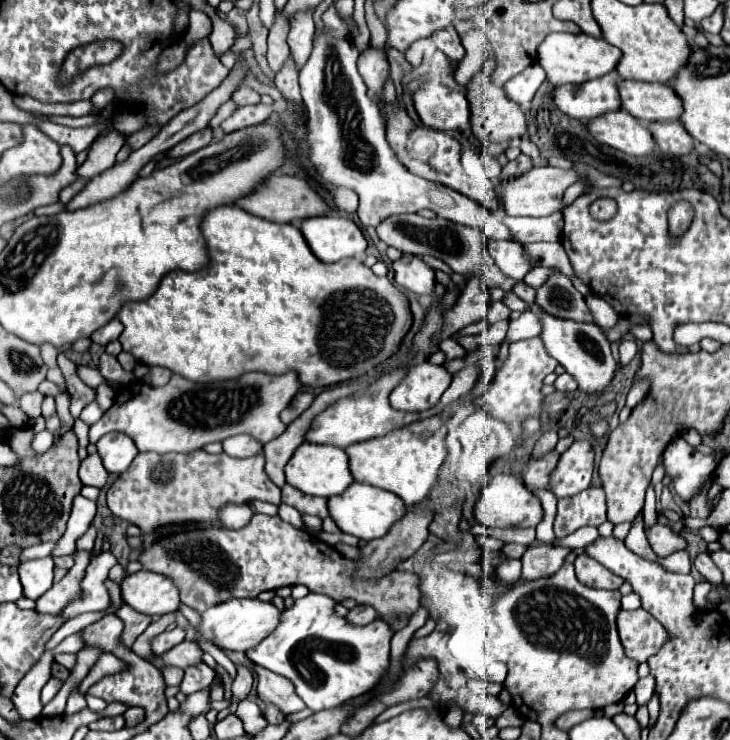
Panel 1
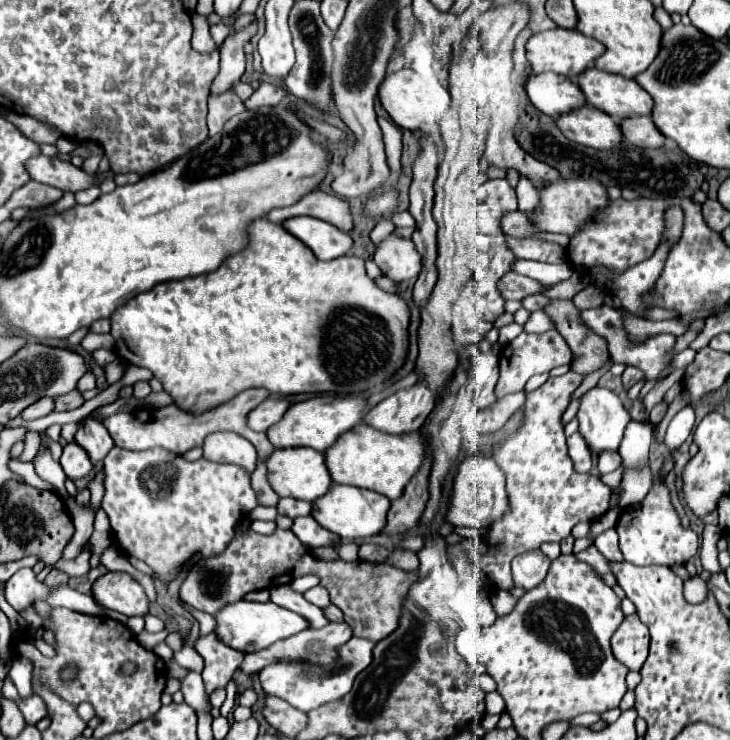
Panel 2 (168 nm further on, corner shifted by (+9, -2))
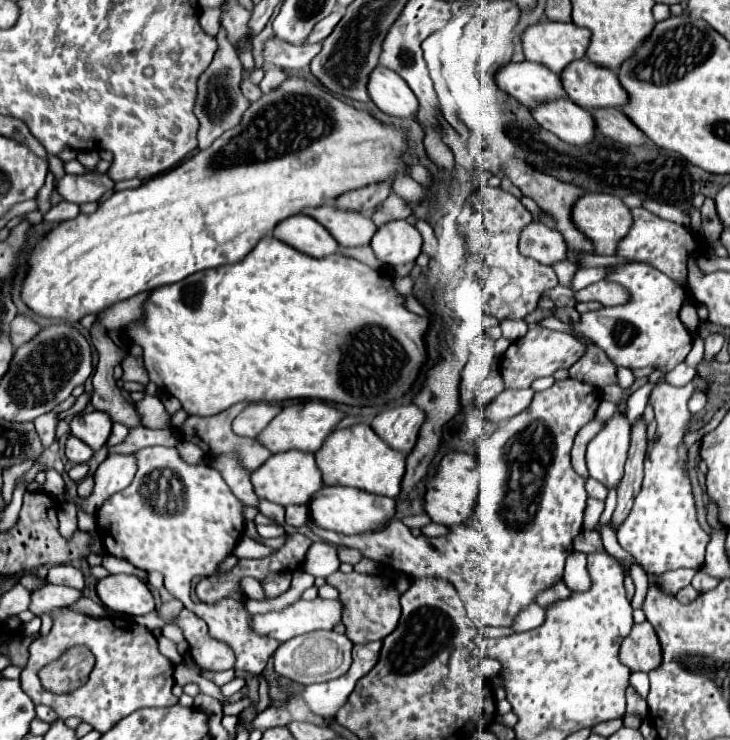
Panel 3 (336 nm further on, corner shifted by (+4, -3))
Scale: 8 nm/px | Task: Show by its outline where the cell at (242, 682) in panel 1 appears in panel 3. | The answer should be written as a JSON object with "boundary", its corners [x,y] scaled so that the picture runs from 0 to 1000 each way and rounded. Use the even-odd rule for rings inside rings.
{"boundary":[[[426,853],[404,864],[396,864],[393,869],[385,869],[374,882],[374,901],[385,915],[393,915],[404,923],[412,923],[412,926],[440,923],[475,909],[475,904],[481,901],[481,877],[484,877],[484,869],[473,855]]]}

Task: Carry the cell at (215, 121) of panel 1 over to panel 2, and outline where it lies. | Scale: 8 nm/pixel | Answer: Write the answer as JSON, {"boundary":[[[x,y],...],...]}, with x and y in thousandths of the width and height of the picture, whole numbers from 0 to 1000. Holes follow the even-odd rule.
{"boundary":[[[315,119],[304,127],[288,127],[285,132],[285,176],[288,184],[299,181],[304,176],[304,170],[323,154],[334,151],[334,141],[332,135],[323,130],[323,124]]]}

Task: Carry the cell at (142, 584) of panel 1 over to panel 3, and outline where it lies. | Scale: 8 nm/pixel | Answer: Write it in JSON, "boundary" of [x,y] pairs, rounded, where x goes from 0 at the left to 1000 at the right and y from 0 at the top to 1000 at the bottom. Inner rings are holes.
{"boundary":[[[147,777],[133,788],[138,815],[171,831],[201,831],[212,826],[212,809],[185,777]]]}

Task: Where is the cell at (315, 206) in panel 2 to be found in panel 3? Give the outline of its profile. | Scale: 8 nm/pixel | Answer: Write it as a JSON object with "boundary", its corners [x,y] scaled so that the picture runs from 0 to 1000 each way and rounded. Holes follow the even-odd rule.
{"boundary":[[[440,277],[440,280],[421,280],[415,282],[415,288],[434,296],[459,323],[464,323],[467,334],[505,331],[508,320],[516,312],[514,301],[505,293],[481,282]]]}

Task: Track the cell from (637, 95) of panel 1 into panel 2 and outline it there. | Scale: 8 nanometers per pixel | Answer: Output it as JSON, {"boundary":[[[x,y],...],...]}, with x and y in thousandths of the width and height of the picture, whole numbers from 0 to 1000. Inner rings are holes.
{"boundary":[[[805,92],[803,97],[792,100],[789,111],[803,130],[803,138],[825,151],[833,151],[833,157],[841,162],[893,151],[893,132],[885,122],[874,119],[868,108],[858,108],[819,92]]]}

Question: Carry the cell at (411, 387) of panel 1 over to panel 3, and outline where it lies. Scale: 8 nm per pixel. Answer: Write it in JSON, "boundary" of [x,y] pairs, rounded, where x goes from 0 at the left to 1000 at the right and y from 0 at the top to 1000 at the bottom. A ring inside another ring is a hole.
{"boundary":[[[558,545],[522,555],[508,569],[508,577],[533,604],[552,612],[563,612],[579,572],[582,572],[579,553],[574,553],[568,545]]]}

